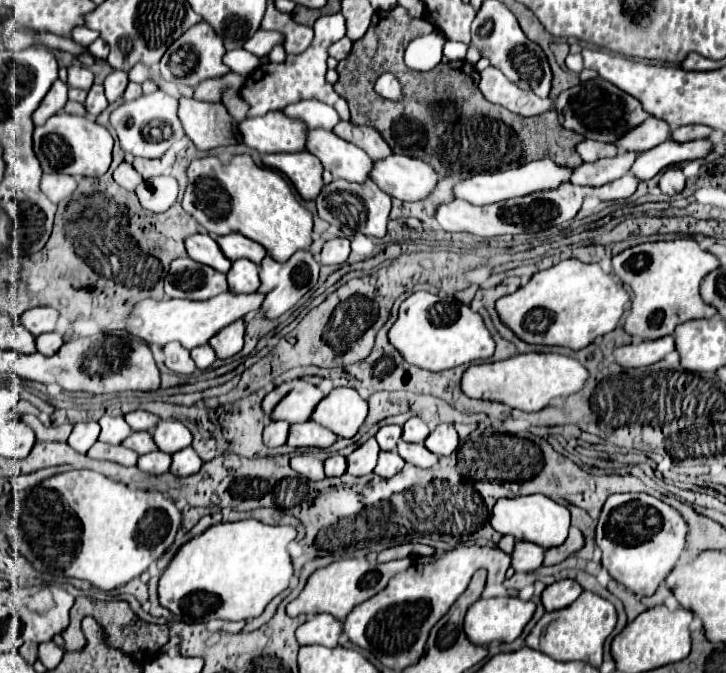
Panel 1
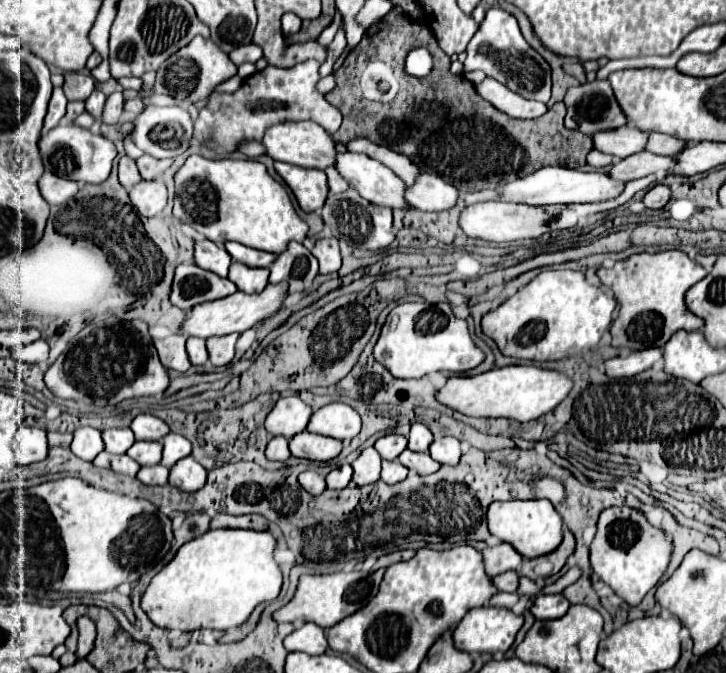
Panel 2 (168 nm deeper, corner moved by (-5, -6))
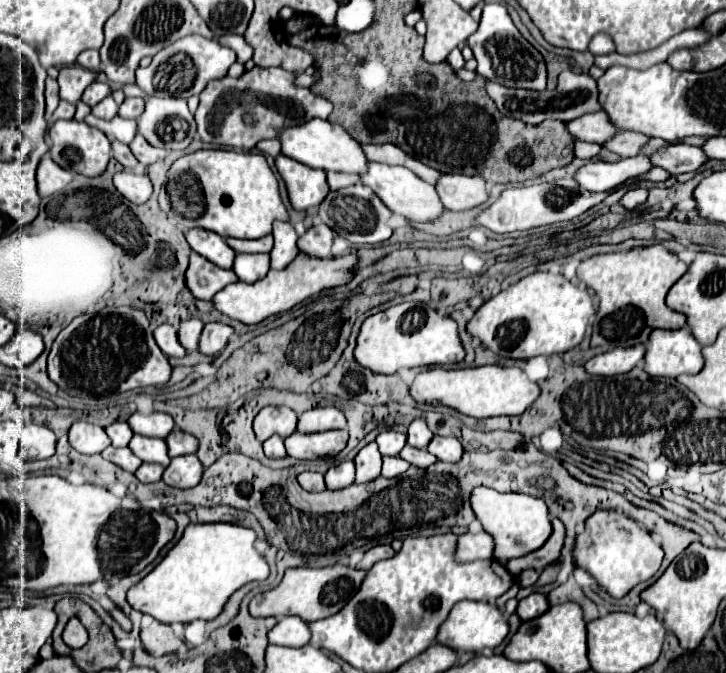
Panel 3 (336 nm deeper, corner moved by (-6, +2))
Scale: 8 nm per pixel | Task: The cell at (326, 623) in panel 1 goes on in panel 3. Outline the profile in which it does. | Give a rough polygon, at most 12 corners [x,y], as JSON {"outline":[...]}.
{"outline":[[282,618],[268,632],[270,644],[300,648],[310,644],[308,622]]}

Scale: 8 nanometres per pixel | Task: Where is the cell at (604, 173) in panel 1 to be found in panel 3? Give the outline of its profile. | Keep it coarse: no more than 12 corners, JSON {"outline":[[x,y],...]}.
{"outline":[[668,144],[650,162],[672,176],[698,170],[706,156],[698,146]]}

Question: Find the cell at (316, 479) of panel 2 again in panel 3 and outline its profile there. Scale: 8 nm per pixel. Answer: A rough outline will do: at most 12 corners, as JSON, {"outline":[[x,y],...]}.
{"outline":[[298,474],[298,482],[308,492],[326,490],[324,474]]}

